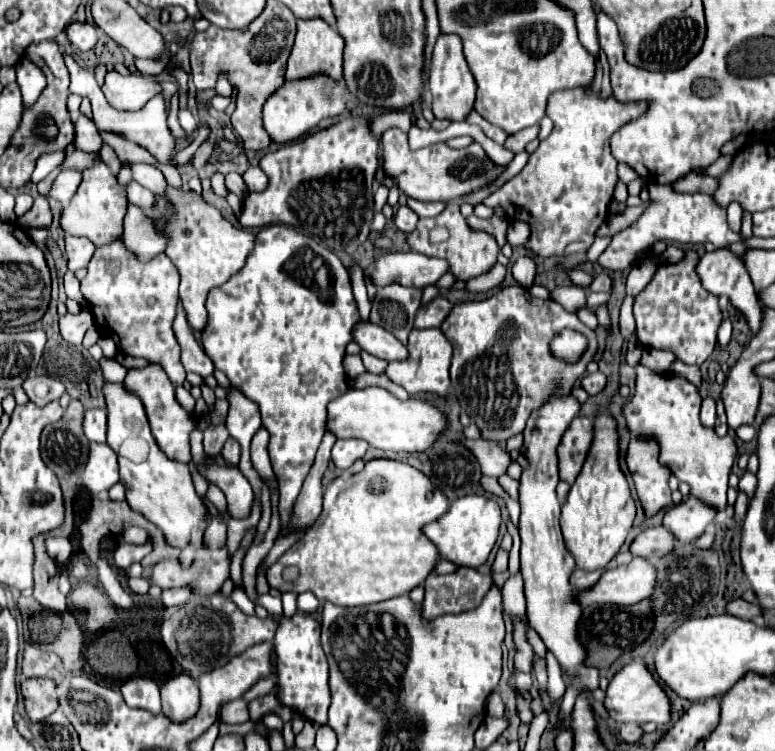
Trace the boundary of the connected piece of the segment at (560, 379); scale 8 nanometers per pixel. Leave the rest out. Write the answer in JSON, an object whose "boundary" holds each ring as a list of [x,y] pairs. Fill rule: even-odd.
{"boundary":[[[502,286],[498,294],[486,300],[468,300],[452,306],[452,312],[440,326],[454,346],[450,378],[460,406],[476,422],[482,438],[504,442],[524,430],[528,414],[548,400],[548,394],[570,394],[574,382],[584,376],[586,366],[598,352],[596,332],[566,312],[552,298],[538,300],[524,294],[524,286]],[[562,328],[576,328],[586,334],[590,346],[582,360],[566,364],[556,360],[548,344]]]}

